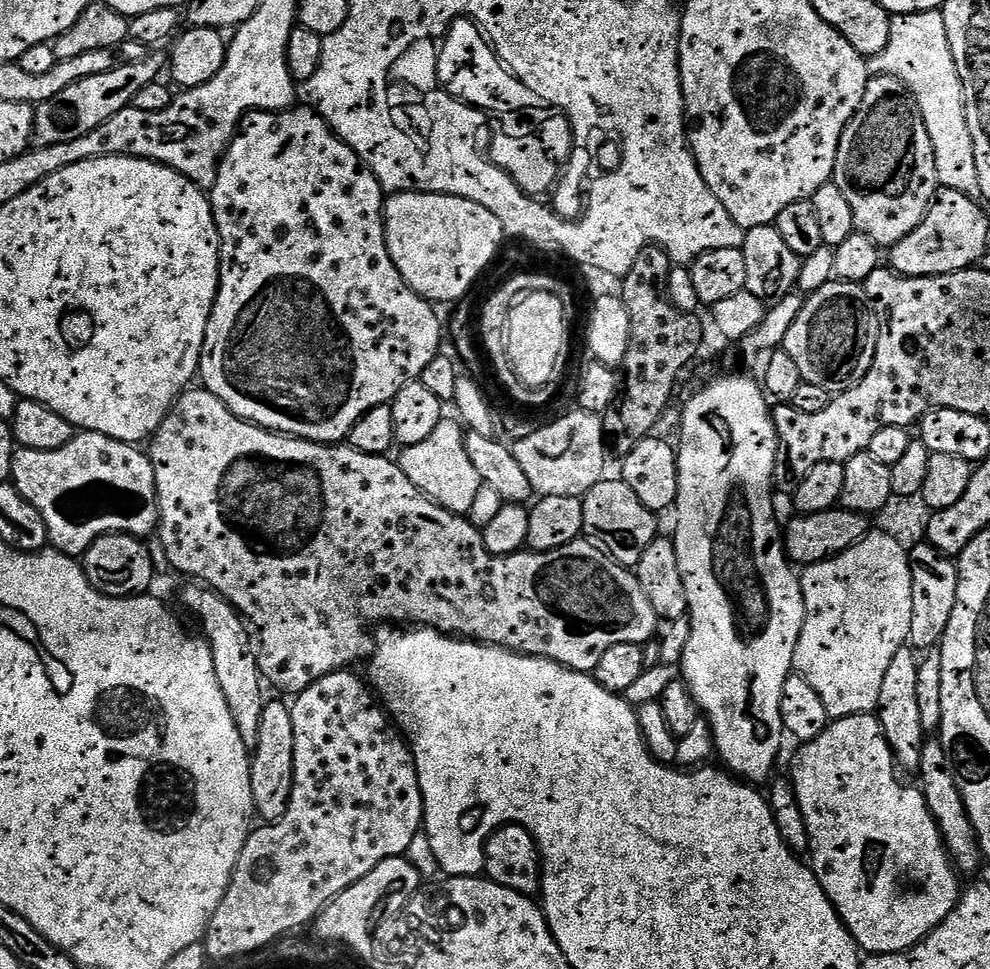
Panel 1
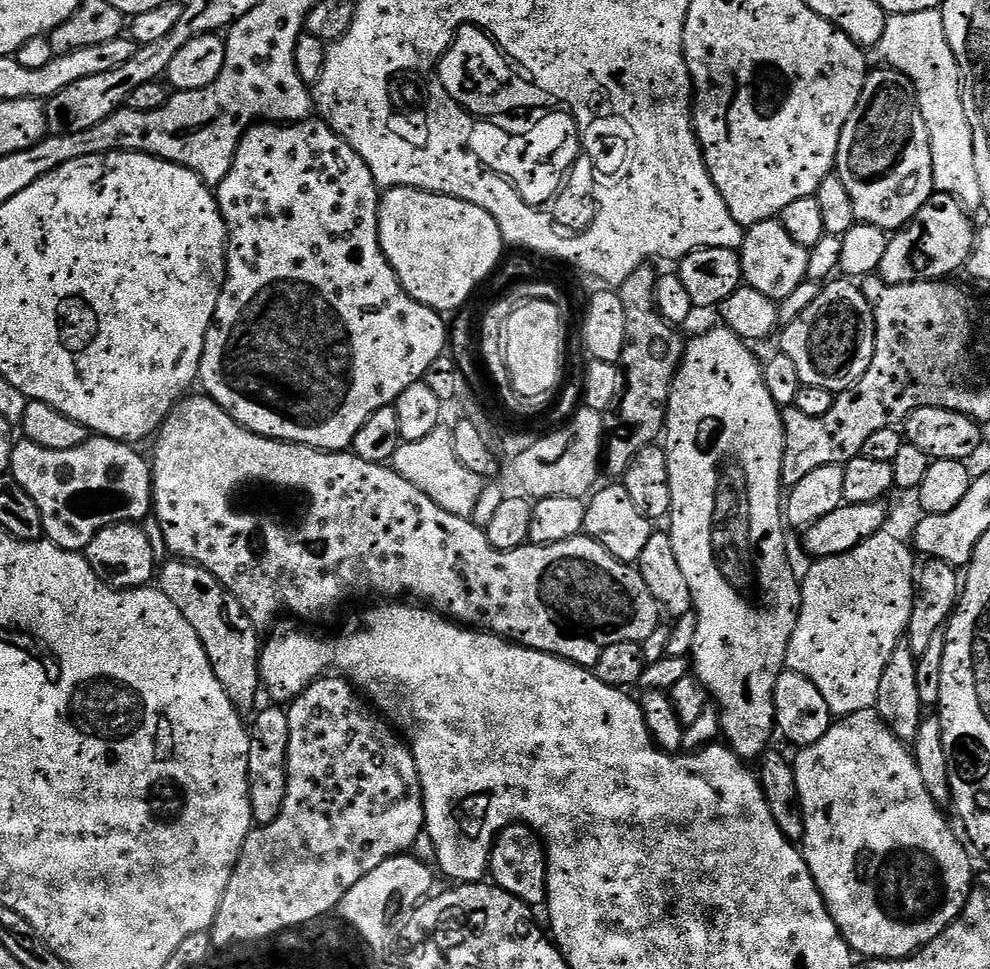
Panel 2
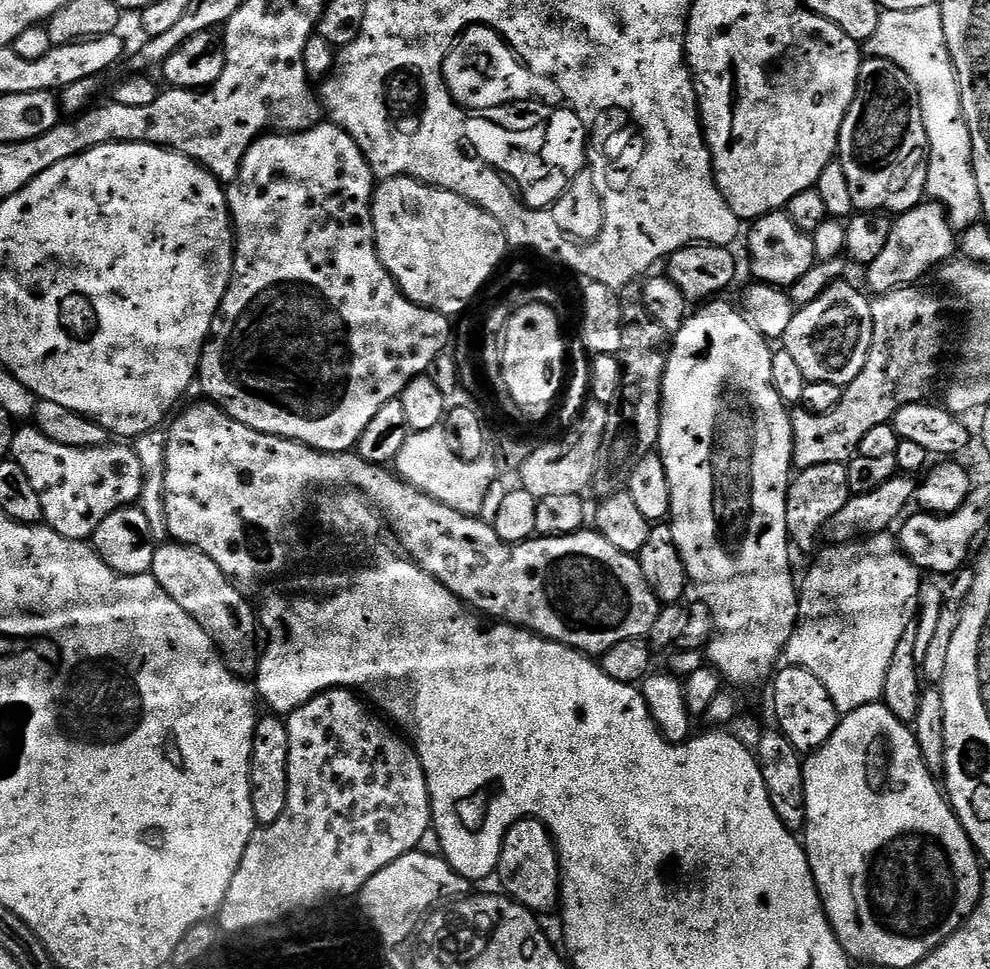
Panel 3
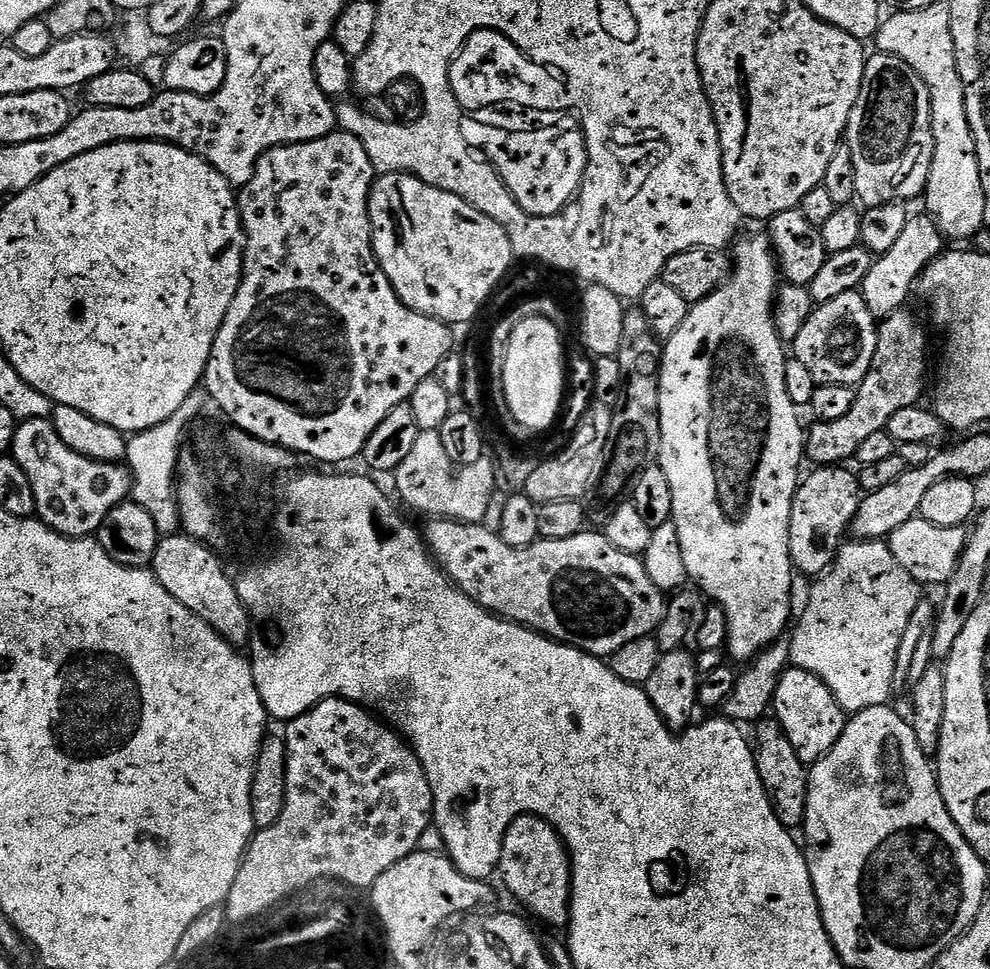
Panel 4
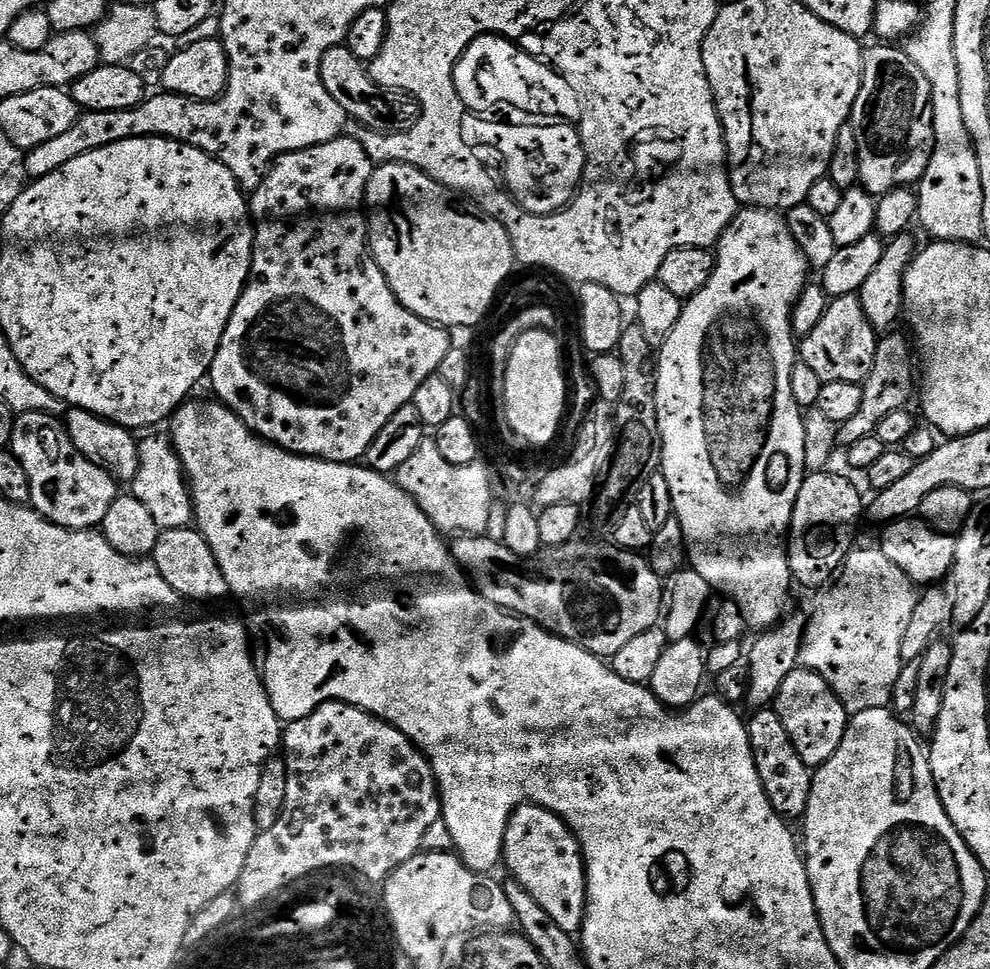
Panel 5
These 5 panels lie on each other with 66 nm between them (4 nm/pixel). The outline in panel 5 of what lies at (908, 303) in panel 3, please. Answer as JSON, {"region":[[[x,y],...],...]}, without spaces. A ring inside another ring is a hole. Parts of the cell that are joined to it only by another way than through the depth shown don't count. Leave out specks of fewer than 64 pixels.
{"region":[[[896,330],[889,331],[887,334],[881,335],[876,341],[876,353],[874,354],[874,366],[870,370],[870,374],[863,382],[862,406],[858,406],[858,412],[854,414],[854,418],[850,418],[850,422],[839,425],[838,440],[841,445],[847,446],[858,442],[858,438],[866,438],[875,433],[878,422],[882,422],[882,418],[886,418],[886,414],[890,414],[894,410],[904,408],[907,400],[914,396],[914,388],[912,392],[912,360],[914,364],[914,356],[908,353],[908,344],[902,337],[896,333]]]}

